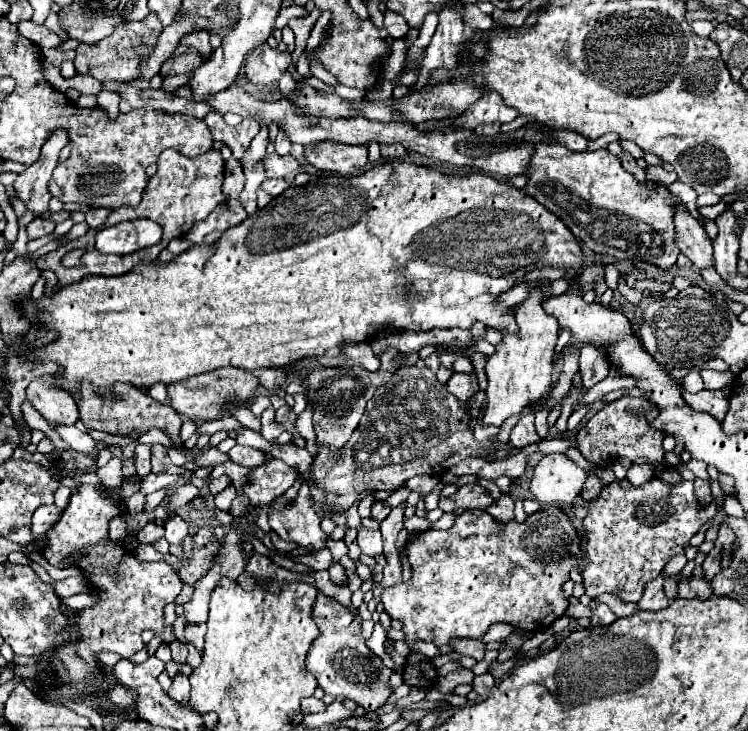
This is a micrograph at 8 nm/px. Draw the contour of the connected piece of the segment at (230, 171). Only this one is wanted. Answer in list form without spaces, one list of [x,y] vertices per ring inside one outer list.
[[[230,158],[230,160],[226,160],[226,176],[224,176],[224,184],[222,184],[222,194],[226,198],[238,198],[242,188],[244,188],[242,164],[240,164],[240,160]]]

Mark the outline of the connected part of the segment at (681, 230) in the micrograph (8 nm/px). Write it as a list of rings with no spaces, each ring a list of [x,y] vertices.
[[[680,210],[680,214],[676,214],[676,246],[694,262],[694,266],[714,266],[712,242],[688,210]]]

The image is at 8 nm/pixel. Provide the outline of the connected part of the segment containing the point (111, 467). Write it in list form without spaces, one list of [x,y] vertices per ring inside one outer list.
[[[110,448],[110,450],[114,452],[114,458],[106,466],[96,468],[94,472],[96,472],[100,484],[104,484],[110,490],[118,490],[120,484],[122,484],[122,478],[124,478],[122,470],[120,470],[120,466],[122,466],[122,452],[118,448]]]

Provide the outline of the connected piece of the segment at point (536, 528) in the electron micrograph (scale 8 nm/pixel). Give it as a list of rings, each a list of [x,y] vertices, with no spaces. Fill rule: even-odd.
[[[546,506],[534,514],[528,514],[524,522],[516,522],[516,520],[508,520],[508,522],[498,522],[494,516],[490,516],[488,512],[484,510],[468,510],[464,514],[460,514],[454,522],[452,528],[448,530],[426,530],[426,532],[416,532],[412,534],[412,540],[406,544],[406,556],[408,556],[408,562],[412,566],[412,580],[410,582],[402,582],[394,588],[388,588],[382,592],[382,602],[384,602],[384,610],[392,616],[392,618],[398,618],[404,622],[404,634],[408,638],[408,642],[414,642],[414,640],[430,640],[434,642],[436,646],[444,646],[450,638],[482,638],[486,634],[486,630],[490,628],[490,624],[494,622],[508,622],[512,624],[514,628],[520,628],[520,630],[526,630],[526,632],[538,632],[538,630],[544,630],[548,628],[548,624],[552,624],[556,618],[560,618],[568,606],[568,602],[564,600],[562,596],[562,584],[568,580],[568,574],[574,566],[580,566],[582,560],[584,560],[584,552],[582,552],[582,538],[578,534],[578,530],[572,526],[570,518],[566,516],[564,508],[562,506]],[[542,572],[550,572],[550,596],[548,596],[548,588],[542,588],[544,576],[538,576]]]

